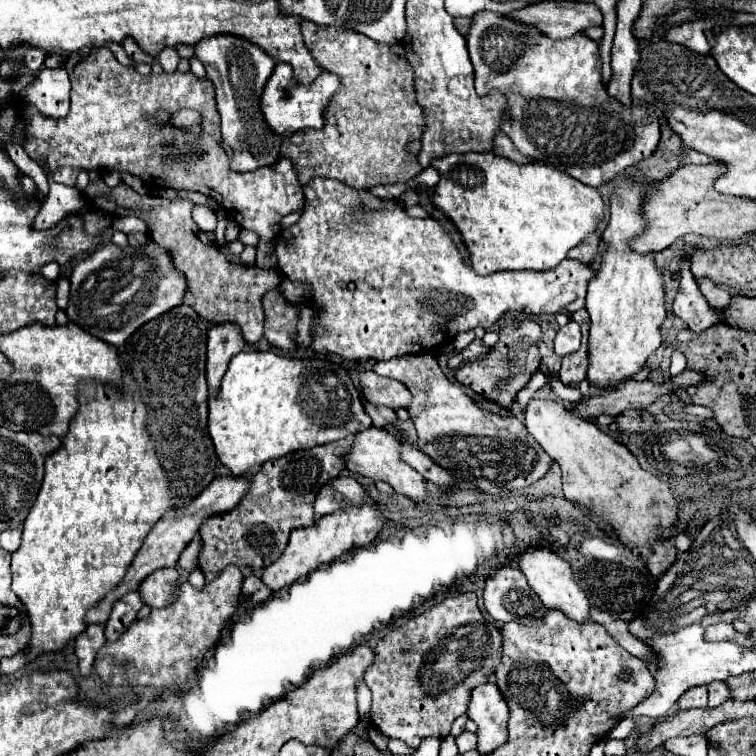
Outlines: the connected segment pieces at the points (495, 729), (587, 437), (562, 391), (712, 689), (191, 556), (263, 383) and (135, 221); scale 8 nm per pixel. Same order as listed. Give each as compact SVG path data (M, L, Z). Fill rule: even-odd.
M495 683L479 685L473 691L467 715L479 727L477 751L481 755L493 753L497 747L503 745L503 741L507 741L509 707Z
M529 401L525 411L525 427L535 437L535 441L545 449L545 453L549 453L549 457L561 467L565 497L573 503L585 505L595 517L603 519L627 549L633 551L635 547L649 547L653 553L645 559L645 565L649 573L655 579L659 579L675 563L677 557L677 549L665 549L665 541L673 537L673 527L677 523L679 511L677 499L669 491L669 485L665 485L649 471L641 469L639 461L625 445L619 445L615 439L603 433L593 421L573 417L559 401Z
M551 377L551 389L553 393L563 399L563 401L569 401L569 403L579 403L581 401L581 393L577 387L569 387L569 385L563 385L557 377Z
M713 681L713 683L709 683L707 689L709 689L709 703L707 703L709 709L719 707L719 705L725 703L727 697L729 697L729 689L727 689L727 685L723 685L721 681Z
M199 533L195 535L195 539L185 547L185 551L181 553L181 559L179 559L179 567L185 569L185 571L193 571L197 569L197 555L201 551L201 537Z
M241 351L231 359L229 369L221 379L217 397L209 397L207 427L219 461L235 477L245 477L251 469L269 459L279 459L287 453L325 445L369 429L371 417L365 415L359 391L341 365L325 359L287 359L273 351Z
M133 215L126 217L117 216L113 220L113 229L123 231L123 233L137 233L137 231L146 233L147 228L148 227L143 220L136 218Z

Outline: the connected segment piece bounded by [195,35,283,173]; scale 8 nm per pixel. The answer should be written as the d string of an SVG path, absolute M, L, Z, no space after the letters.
M215 35L197 43L195 53L205 65L207 77L215 87L215 101L221 115L221 137L233 147L231 167L235 167L239 173L245 173L255 171L261 165L277 163L283 139L271 133L259 109L259 97L275 67L273 57L257 49L257 45L251 45L247 39L225 35Z

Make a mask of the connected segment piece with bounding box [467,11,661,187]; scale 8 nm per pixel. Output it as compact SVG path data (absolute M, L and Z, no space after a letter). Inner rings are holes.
M481 11L473 17L467 47L471 63L475 67L477 93L481 97L487 95L491 89L499 89L501 93L505 93L509 113L513 115L511 123L523 125L523 153L535 157L537 161L547 163L589 187L599 187L621 175L627 167L647 159L655 151L661 137L659 119L647 113L647 109L643 107L625 107L607 95L605 87L601 85L601 61L597 61L599 47L589 37L577 33L569 39L553 41L531 27L505 19L503 15ZM533 99L547 101L547 107L529 107Z

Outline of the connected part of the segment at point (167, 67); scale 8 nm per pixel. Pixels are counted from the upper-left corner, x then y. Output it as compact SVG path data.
M173 47L163 49L163 51L161 51L161 55L157 57L157 63L161 63L163 71L175 71L175 69L177 69L177 65L179 65L179 61L181 61L181 57L179 57L177 49L173 49Z

